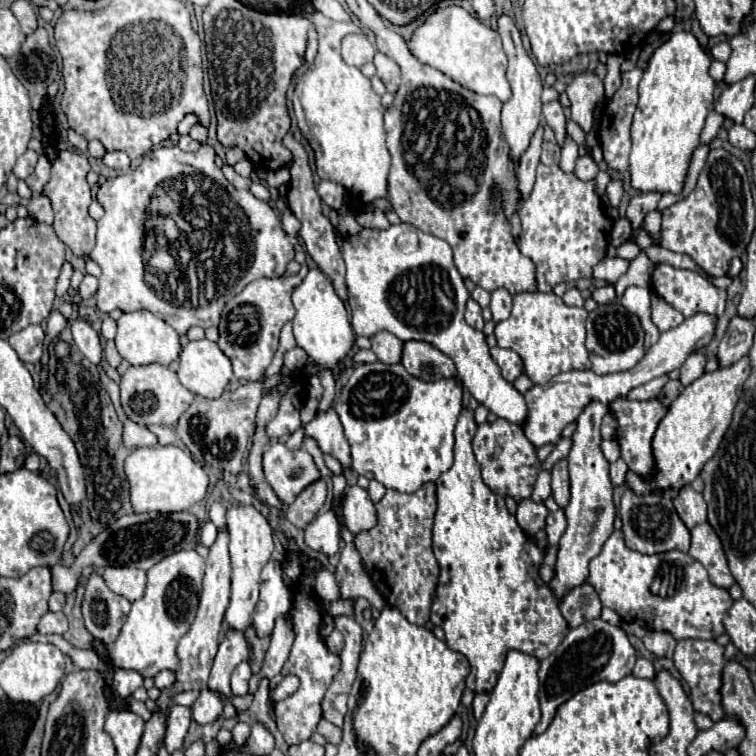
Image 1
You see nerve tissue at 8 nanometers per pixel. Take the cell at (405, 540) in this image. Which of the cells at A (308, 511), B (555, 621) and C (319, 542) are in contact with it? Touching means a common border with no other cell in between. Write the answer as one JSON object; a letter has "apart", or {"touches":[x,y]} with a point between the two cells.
{"A":"apart","B":{"touches":[432,550]},"C":"apart"}

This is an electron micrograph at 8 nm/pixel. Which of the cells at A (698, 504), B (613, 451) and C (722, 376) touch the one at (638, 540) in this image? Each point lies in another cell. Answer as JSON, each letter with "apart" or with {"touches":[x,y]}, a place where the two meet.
{"A":{"touches":[679,516]},"B":"apart","C":{"touches":[637,493]}}

